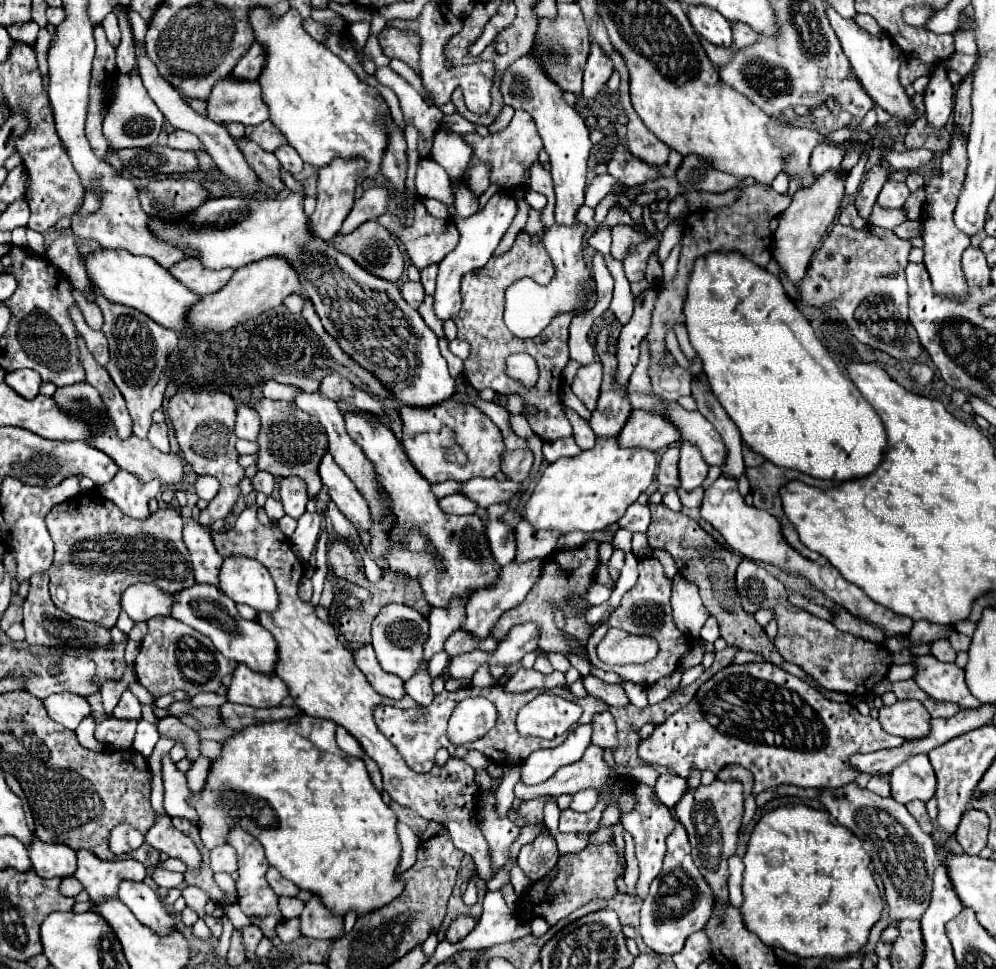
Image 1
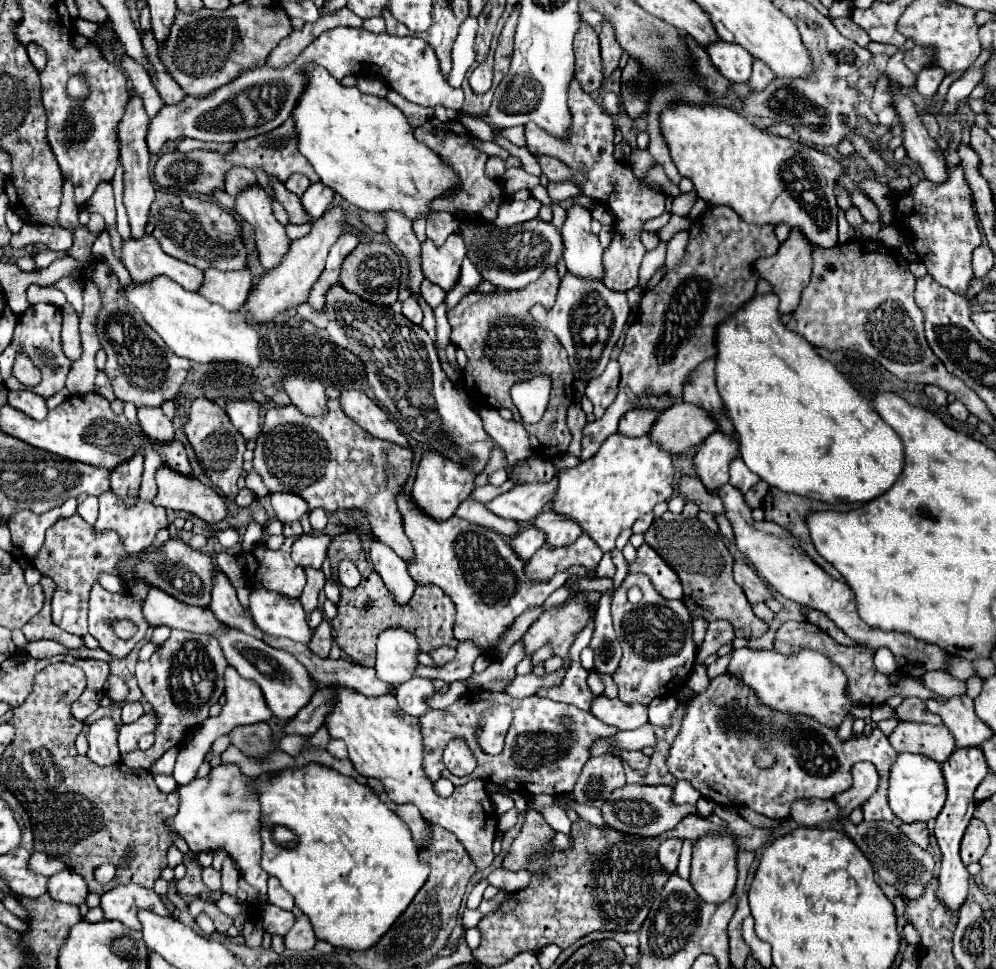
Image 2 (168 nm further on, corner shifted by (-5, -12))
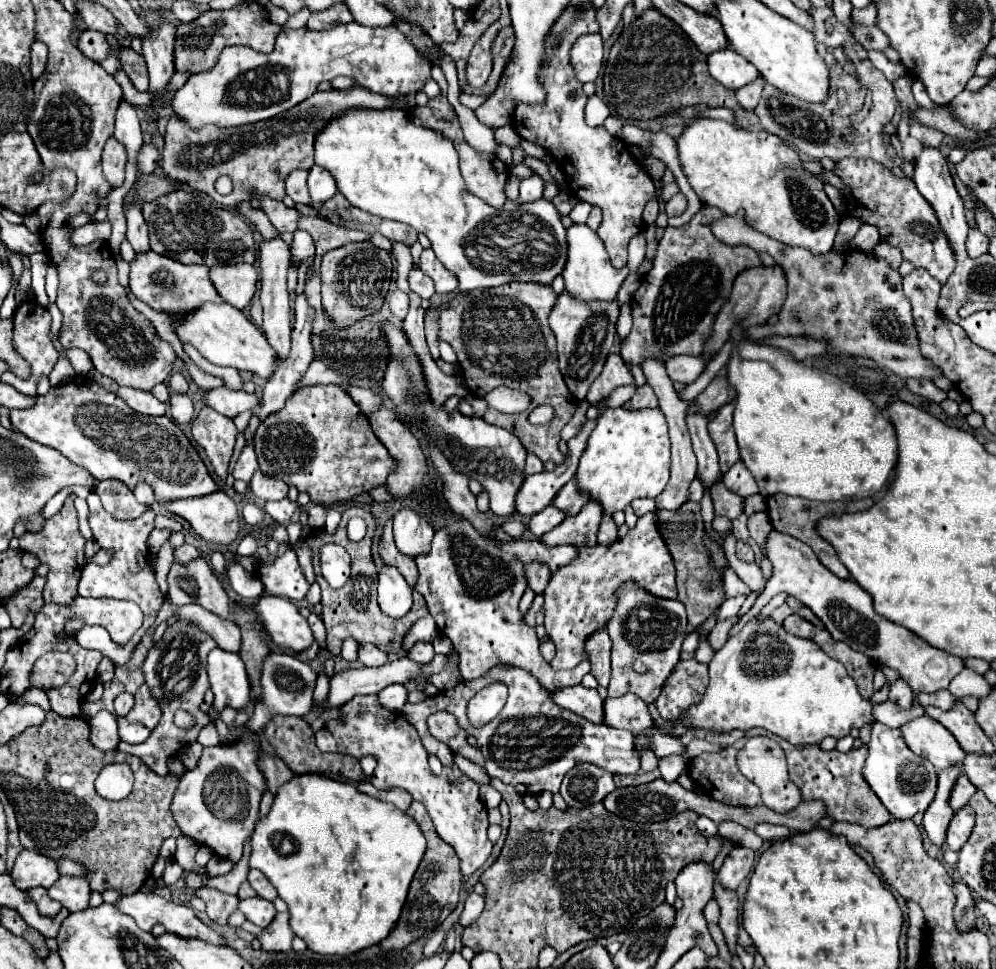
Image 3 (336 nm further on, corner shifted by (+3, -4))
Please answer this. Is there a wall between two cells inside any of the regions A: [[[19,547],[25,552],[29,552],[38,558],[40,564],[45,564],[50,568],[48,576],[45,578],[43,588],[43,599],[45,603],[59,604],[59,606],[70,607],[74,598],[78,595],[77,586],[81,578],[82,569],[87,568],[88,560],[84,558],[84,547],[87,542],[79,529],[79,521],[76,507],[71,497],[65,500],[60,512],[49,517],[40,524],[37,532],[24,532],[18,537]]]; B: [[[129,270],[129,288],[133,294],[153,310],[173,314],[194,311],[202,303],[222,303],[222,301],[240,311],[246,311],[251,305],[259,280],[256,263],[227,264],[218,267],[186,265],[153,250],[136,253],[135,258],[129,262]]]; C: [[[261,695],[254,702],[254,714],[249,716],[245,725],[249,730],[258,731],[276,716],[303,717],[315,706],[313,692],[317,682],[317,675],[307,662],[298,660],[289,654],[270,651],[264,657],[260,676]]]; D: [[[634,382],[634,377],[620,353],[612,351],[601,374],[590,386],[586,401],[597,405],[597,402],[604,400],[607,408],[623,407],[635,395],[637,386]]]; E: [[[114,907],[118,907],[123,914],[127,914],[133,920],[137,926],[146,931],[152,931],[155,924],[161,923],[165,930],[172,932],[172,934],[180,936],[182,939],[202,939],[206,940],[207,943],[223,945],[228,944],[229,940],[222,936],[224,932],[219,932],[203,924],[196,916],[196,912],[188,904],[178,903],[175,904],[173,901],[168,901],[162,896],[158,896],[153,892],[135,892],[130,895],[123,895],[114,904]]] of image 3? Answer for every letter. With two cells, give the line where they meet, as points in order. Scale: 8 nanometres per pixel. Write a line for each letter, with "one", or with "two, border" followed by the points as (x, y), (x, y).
A: one
B: two, border (209, 267), (209, 280), (223, 300)
C: one
D: two, border (633, 383), (618, 386), (604, 400)
E: one

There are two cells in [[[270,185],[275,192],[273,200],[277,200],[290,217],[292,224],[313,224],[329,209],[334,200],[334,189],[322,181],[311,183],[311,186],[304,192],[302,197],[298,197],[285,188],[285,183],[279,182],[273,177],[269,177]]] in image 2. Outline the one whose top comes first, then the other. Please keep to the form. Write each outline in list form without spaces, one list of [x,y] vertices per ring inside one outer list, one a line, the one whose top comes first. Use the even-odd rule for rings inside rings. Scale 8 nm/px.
[[[269,177],[270,185],[275,192],[273,200],[277,200],[283,208],[286,209],[286,213],[290,217],[292,224],[313,224],[315,220],[311,218],[310,213],[306,213],[306,210],[301,202],[301,197],[298,197],[285,188],[285,183],[279,182],[273,177]]]
[[[322,181],[311,183],[311,186],[304,192],[301,197],[301,202],[306,210],[310,213],[313,220],[317,220],[331,209],[330,204],[334,200],[334,189],[329,188],[328,185]]]

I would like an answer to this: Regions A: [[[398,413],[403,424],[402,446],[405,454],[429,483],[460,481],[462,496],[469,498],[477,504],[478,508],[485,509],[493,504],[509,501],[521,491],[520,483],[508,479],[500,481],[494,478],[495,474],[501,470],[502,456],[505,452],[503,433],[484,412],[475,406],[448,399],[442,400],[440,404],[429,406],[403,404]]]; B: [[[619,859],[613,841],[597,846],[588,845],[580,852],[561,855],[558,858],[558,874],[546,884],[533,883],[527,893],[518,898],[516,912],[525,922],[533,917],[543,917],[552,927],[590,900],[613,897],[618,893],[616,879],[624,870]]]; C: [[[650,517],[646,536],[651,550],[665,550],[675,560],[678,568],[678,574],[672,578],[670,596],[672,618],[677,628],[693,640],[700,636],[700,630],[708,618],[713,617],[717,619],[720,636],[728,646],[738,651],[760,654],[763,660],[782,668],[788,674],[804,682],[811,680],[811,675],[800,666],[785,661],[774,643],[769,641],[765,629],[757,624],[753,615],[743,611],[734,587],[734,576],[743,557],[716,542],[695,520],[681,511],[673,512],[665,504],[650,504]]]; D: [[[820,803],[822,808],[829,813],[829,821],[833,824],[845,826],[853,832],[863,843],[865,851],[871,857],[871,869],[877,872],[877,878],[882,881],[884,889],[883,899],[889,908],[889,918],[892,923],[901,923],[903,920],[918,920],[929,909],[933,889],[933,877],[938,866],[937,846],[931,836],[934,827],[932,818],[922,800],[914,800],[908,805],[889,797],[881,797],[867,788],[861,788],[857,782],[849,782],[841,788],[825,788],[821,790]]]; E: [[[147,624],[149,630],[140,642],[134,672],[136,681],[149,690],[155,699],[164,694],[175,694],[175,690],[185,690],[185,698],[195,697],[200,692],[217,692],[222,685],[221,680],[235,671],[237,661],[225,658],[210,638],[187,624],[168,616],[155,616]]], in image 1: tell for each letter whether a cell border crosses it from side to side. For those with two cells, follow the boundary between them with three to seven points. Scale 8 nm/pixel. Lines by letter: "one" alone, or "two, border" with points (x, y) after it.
A: two, border (493, 478), (475, 476), (460, 481)
B: one
C: two, border (678, 573), (697, 586), (700, 600), (710, 616)
D: two, border (906, 805), (906, 809), (918, 825), (930, 835)
E: one

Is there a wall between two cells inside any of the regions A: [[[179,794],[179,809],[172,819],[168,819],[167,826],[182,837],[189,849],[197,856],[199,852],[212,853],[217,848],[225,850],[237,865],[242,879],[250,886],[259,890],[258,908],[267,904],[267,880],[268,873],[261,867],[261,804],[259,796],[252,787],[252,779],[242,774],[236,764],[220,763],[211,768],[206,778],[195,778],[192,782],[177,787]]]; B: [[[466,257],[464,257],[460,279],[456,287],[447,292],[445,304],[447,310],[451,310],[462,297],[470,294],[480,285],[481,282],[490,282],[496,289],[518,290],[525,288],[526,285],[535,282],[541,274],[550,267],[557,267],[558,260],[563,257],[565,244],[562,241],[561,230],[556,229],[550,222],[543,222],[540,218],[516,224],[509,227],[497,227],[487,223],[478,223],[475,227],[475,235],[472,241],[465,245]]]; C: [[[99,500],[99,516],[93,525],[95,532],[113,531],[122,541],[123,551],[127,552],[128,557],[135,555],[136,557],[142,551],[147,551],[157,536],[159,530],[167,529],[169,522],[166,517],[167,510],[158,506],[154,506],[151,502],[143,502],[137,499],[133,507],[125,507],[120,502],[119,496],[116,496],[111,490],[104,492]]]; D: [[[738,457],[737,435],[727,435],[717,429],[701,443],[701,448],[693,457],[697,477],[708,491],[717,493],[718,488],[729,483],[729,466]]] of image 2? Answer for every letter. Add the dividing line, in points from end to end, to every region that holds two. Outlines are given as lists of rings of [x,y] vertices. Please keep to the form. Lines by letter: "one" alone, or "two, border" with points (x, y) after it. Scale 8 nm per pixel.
A: one
B: two, border (466, 257), (475, 265), (478, 276), (483, 280)
C: one
D: one

